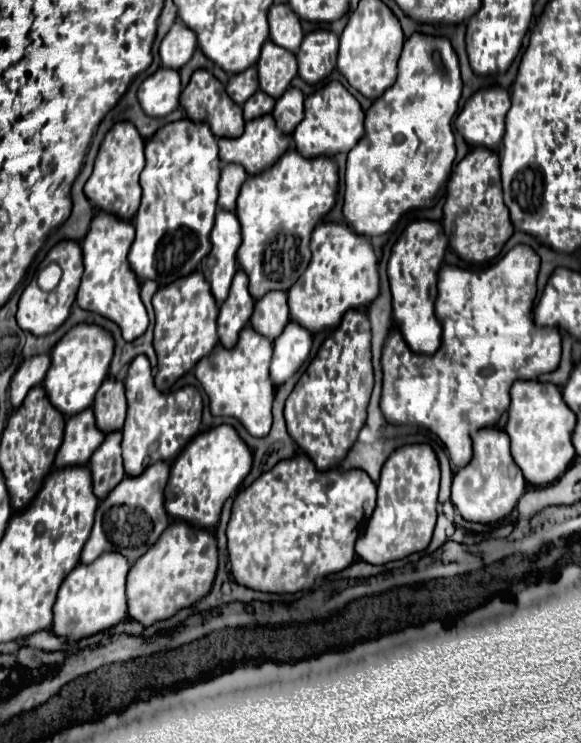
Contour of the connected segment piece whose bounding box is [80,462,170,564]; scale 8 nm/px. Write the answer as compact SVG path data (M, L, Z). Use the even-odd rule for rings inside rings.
M156 462L144 470L144 474L132 478L126 476L112 494L108 494L106 500L100 502L96 510L92 534L88 542L82 548L82 562L90 564L104 552L120 552L128 558L130 564L134 564L164 532L168 526L168 514L164 510L164 486L168 482L170 464L168 462Z

